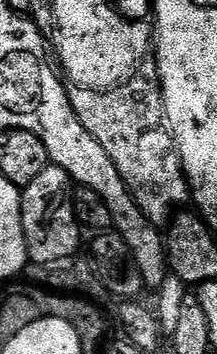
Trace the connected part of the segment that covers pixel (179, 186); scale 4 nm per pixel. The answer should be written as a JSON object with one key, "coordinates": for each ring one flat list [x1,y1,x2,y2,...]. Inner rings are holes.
{"coordinates":[[146,58,138,64,129,79,108,90,73,85,68,88,68,92,75,117,79,117,83,129,87,129,87,133,91,133,91,137,103,145,103,153,107,153,115,169,119,169,119,177,123,177,143,217,147,217,147,221,154,227,164,228,175,212,190,202,191,192,167,126,156,58]]}

